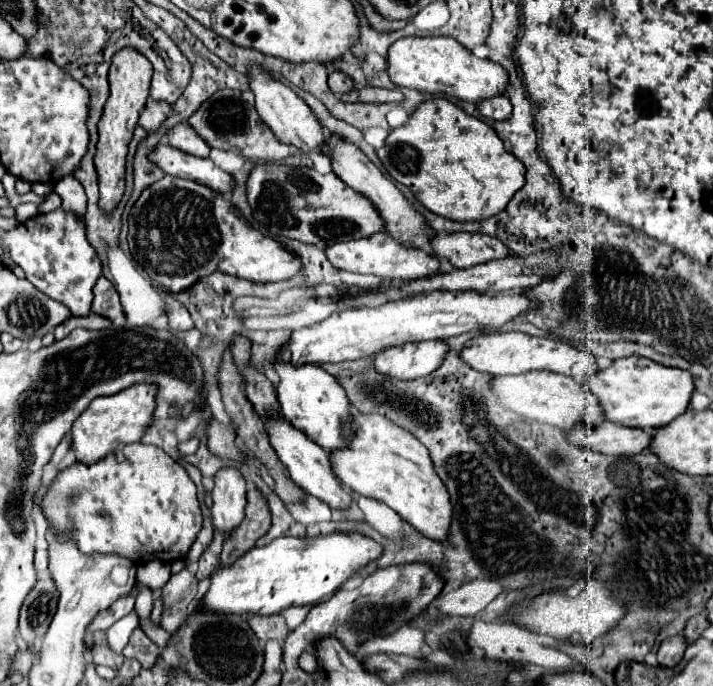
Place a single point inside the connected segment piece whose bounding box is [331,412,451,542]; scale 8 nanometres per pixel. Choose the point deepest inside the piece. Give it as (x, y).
(386, 463)

